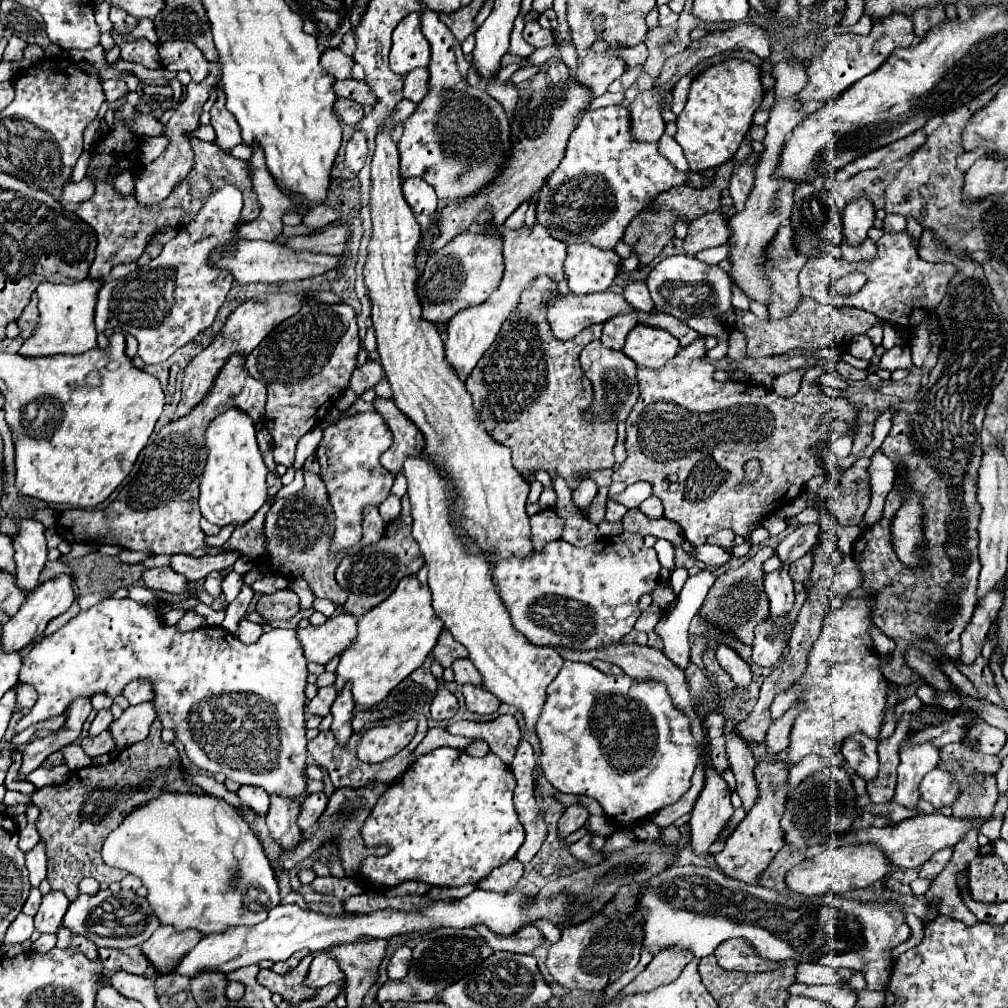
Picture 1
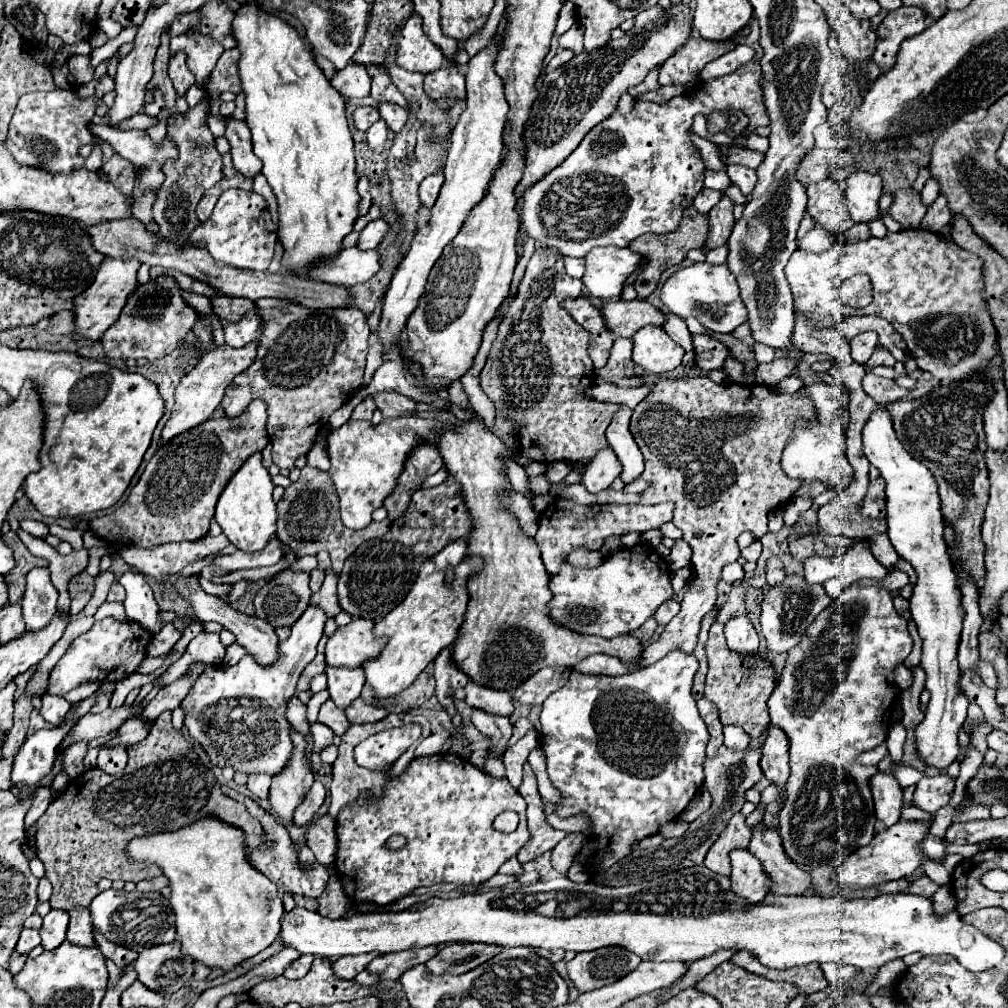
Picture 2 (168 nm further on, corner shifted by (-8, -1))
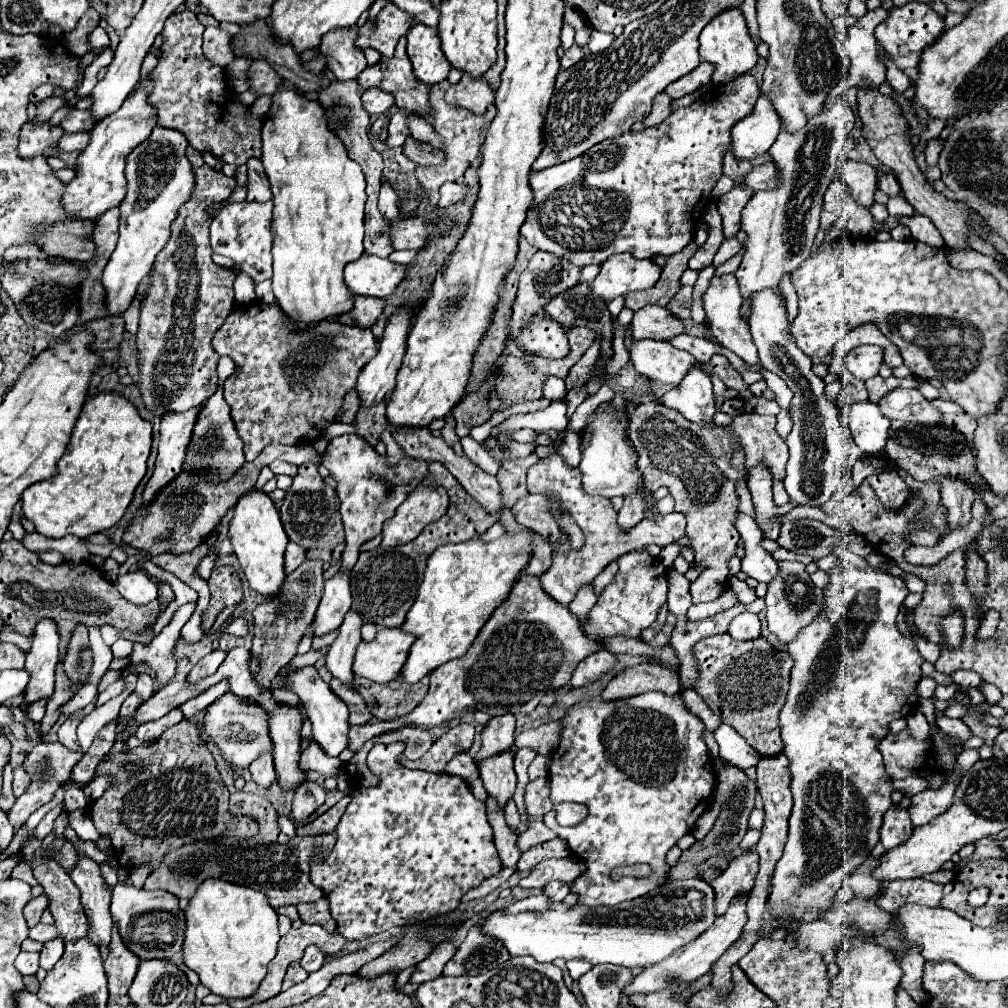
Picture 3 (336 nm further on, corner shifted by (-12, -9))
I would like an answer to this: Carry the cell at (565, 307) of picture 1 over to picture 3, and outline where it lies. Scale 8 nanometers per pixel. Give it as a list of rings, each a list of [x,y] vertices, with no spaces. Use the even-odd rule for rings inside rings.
[[[645,306],[633,314],[631,322],[631,336],[635,341],[654,339],[669,341],[679,334],[683,334],[683,322],[675,318],[663,306]]]

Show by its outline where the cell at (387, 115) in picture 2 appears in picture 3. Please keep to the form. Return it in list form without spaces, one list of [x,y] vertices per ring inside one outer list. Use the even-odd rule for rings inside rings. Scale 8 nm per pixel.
[[[407,136],[405,144],[403,144],[403,152],[415,164],[441,164],[443,162],[443,152],[441,150],[433,150],[431,144],[419,142],[413,136]]]

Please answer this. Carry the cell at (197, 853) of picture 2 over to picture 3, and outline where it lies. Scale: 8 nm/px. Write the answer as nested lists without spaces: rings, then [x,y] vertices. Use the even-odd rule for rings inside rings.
[[[207,878],[199,884],[195,896],[189,900],[185,910],[185,942],[183,942],[183,958],[185,966],[199,974],[203,986],[207,986],[213,994],[223,998],[245,998],[251,996],[259,982],[267,972],[267,964],[277,954],[279,944],[279,914],[269,904],[269,898],[253,888],[245,888],[241,884],[233,884],[221,878]]]

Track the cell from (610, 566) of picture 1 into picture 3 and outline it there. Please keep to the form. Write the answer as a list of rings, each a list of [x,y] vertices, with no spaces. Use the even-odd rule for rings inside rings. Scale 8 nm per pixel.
[[[633,550],[619,556],[619,572],[603,588],[597,598],[597,604],[591,608],[587,618],[581,620],[581,630],[595,638],[613,638],[613,636],[627,636],[637,638],[645,628],[649,628],[661,606],[667,604],[667,568],[661,564],[659,558],[647,554],[645,550]]]

